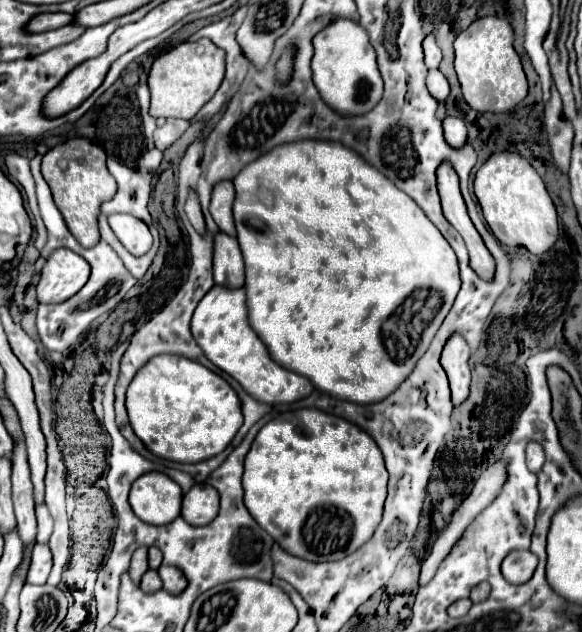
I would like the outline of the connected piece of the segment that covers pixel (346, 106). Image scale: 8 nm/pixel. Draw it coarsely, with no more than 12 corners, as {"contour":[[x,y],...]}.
{"contour":[[337,17],[313,37],[313,81],[343,115],[379,103],[367,31]]}

